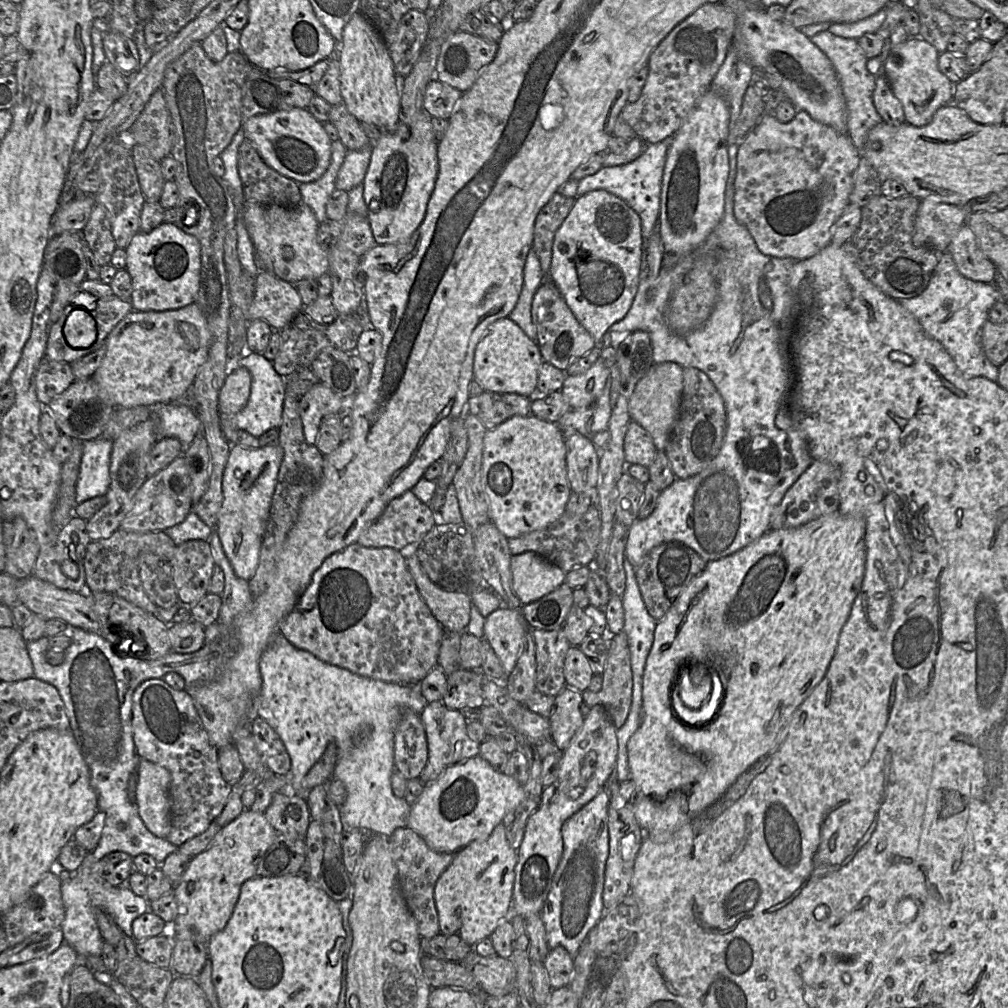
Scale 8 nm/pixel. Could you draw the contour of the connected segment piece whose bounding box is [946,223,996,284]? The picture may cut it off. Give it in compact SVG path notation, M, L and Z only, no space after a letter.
M967 223L959 229L950 242L946 252L951 254L958 271L964 277L988 284L994 282L996 267L980 249L977 238L971 228L968 227Z

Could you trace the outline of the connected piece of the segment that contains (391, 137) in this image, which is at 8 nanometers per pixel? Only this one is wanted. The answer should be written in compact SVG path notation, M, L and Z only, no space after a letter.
M422 111L422 115L410 117L400 112L396 131L382 131L372 149L363 181L363 195L377 244L407 241L425 217L439 169L438 141L433 135L430 118L426 111Z

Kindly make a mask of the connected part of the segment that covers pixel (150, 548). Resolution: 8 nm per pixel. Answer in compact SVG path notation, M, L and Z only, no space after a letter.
M117 530L107 539L92 541L84 558L86 592L89 594L114 593L154 616L158 616L158 606L149 598L140 579L139 558L144 553L152 553L170 562L176 548L177 546L165 531L137 533Z

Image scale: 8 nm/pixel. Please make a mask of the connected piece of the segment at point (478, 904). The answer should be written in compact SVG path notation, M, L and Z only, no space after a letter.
M505 822L498 824L486 839L472 841L455 853L451 864L438 878L434 889L440 934L458 936L468 945L475 946L479 941L490 938L500 922L509 920L517 861L518 852L511 848L506 839Z

